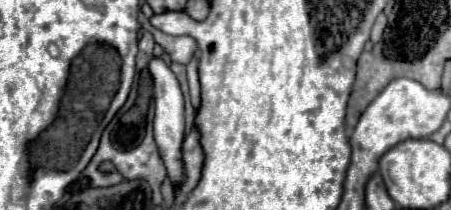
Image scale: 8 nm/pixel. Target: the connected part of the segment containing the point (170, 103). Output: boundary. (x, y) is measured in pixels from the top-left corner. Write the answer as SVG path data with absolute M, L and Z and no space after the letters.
M152 57L148 63L152 81L154 81L154 107L156 107L156 115L154 115L154 137L160 149L160 155L166 163L168 169L168 177L172 179L174 185L178 185L182 181L182 153L180 153L180 145L184 141L184 97L182 97L182 89L180 83L176 79L176 75L170 71L170 67L164 63L162 57Z

